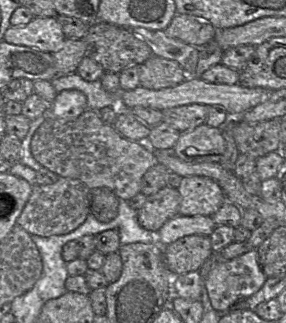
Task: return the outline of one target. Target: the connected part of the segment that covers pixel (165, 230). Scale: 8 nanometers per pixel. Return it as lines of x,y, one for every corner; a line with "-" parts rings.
177,215
167,220
156,232
156,240
165,246
188,235
210,236
216,227
210,216

